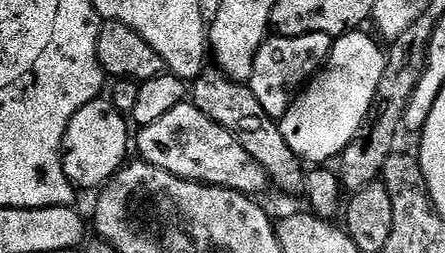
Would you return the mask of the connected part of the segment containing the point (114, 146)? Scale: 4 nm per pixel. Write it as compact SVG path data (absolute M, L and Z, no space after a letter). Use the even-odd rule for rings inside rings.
M105 97L92 99L69 119L61 142L61 164L63 173L74 188L96 192L125 166L131 155L131 131L129 135L128 126L126 116L121 115L119 109L115 109L115 105Z

